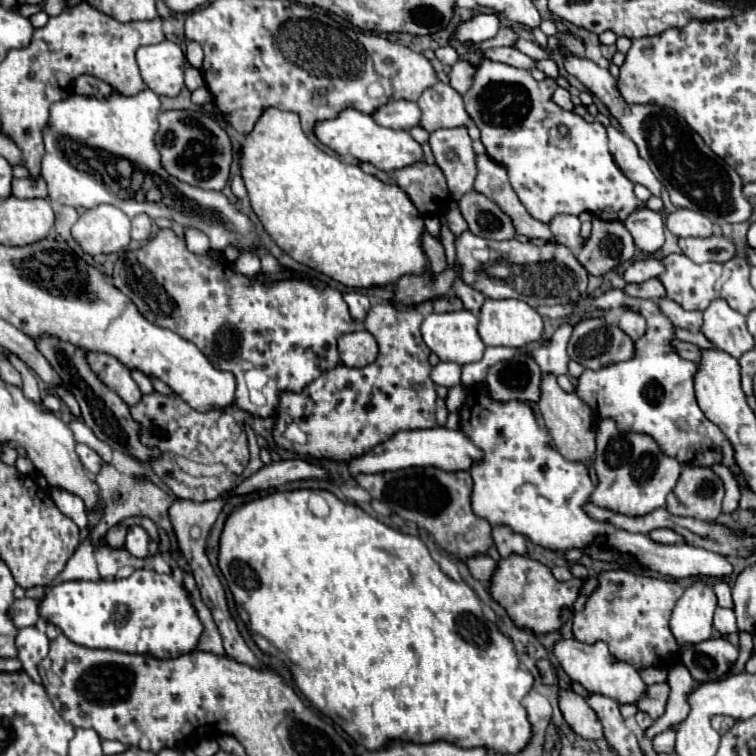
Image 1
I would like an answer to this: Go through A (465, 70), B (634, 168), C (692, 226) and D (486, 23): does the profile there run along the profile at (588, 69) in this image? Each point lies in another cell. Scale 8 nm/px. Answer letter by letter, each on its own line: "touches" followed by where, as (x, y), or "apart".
A: apart
B: touches (643, 159)
C: touches (698, 211)
D: apart

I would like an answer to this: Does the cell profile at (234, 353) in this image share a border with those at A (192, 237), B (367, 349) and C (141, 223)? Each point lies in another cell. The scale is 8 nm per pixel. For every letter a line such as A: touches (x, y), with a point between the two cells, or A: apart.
A: touches (192, 251)
B: touches (337, 342)
C: touches (146, 241)

